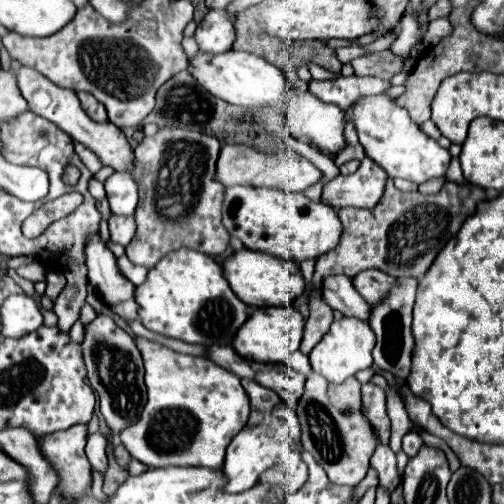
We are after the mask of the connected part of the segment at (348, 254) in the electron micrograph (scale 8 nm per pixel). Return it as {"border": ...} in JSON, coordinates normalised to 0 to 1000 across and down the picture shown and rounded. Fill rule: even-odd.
{"border":[[[778,357],[766,365],[766,381],[754,405],[738,417],[722,413],[675,413],[671,433],[679,440],[679,468],[671,492],[631,508],[627,540],[619,567],[627,583],[615,591],[615,631],[603,647],[603,671],[595,683],[595,698],[611,702],[651,659],[663,615],[639,599],[631,583],[631,563],[643,548],[655,544],[687,544],[706,548],[718,536],[750,532],[774,548],[825,548],[837,552],[853,532],[869,500],[885,488],[893,472],[909,464],[917,440],[940,425],[940,413],[960,397],[960,377],[937,365],[913,369],[905,361],[885,357],[881,373],[861,389],[841,389],[833,381],[794,381],[782,373]]]}

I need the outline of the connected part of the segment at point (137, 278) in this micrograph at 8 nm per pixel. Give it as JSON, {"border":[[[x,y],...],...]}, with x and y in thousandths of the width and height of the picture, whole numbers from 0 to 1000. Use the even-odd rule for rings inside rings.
{"border":[[[250,508],[234,512],[234,532],[238,532],[238,540],[242,540],[258,560],[266,560],[266,563],[282,563],[282,560],[290,556],[290,544],[294,544],[290,532],[262,524]]]}

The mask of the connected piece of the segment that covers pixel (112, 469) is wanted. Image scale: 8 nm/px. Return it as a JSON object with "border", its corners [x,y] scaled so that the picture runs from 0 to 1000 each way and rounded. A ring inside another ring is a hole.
{"border":[[[218,909],[214,933],[210,933],[210,940],[206,940],[206,964],[202,964],[206,980],[210,980],[210,984],[226,980],[230,968],[234,968],[234,960],[242,960],[250,948],[254,948],[254,937],[250,937],[242,925],[234,925],[226,909]]]}

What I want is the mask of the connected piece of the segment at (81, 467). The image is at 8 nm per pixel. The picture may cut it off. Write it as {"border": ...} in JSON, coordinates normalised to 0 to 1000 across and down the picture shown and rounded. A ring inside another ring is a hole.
{"border":[[[147,841],[135,853],[107,857],[103,865],[83,869],[83,901],[115,933],[119,960],[115,972],[135,988],[163,984],[179,960],[179,917],[167,901],[171,885],[171,841]]]}

